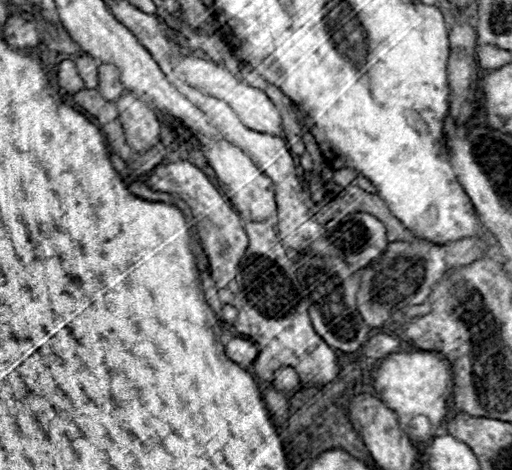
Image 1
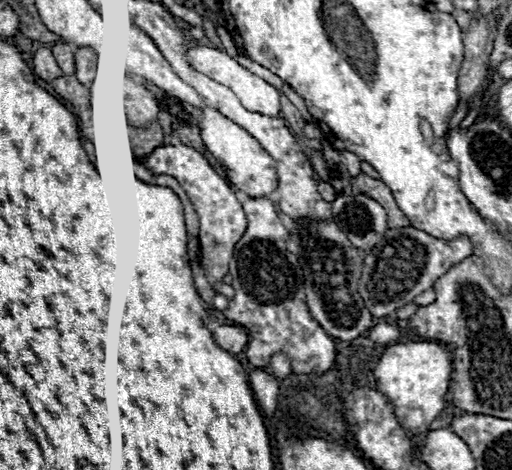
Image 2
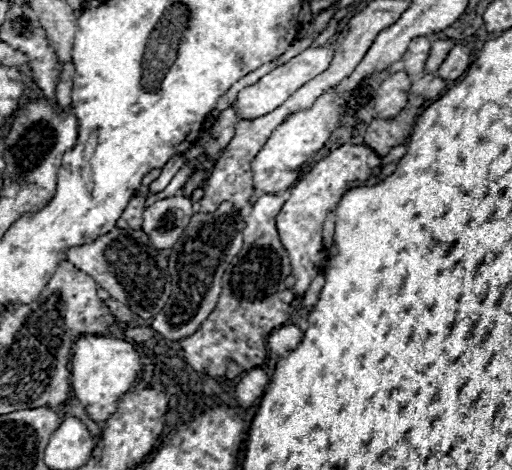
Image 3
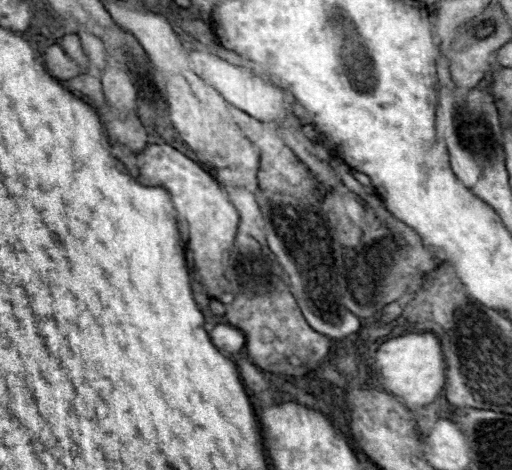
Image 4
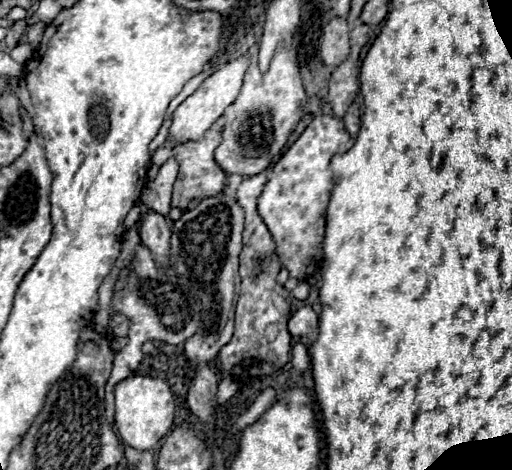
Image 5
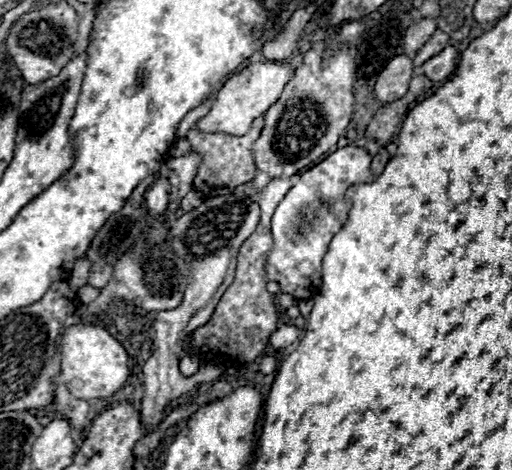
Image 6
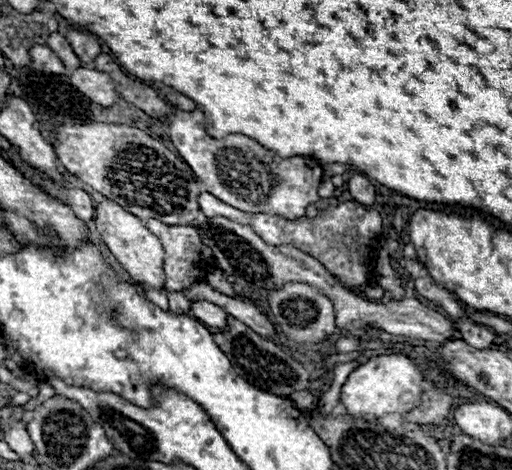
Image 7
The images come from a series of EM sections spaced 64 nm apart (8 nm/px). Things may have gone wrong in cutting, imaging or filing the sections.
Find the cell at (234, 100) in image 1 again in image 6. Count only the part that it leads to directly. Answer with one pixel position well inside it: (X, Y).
(235, 107)

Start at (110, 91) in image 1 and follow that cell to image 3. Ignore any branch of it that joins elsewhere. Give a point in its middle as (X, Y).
(415, 59)

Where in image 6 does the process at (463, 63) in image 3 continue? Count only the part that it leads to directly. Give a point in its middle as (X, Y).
(439, 68)

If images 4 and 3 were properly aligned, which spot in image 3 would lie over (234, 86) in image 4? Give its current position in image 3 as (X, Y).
(277, 86)

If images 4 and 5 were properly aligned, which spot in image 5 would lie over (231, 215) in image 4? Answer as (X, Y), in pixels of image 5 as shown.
(268, 205)

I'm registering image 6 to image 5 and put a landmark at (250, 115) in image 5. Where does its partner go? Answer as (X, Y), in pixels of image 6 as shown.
(294, 121)

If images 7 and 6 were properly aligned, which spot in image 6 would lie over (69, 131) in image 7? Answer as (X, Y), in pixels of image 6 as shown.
(348, 47)

